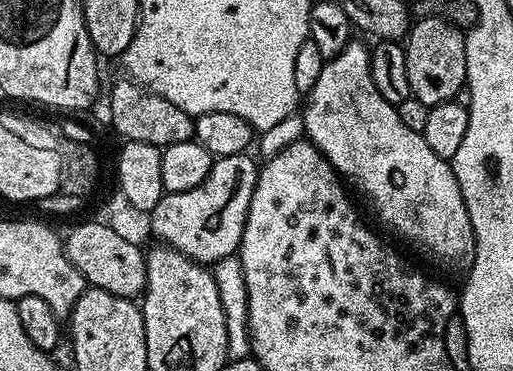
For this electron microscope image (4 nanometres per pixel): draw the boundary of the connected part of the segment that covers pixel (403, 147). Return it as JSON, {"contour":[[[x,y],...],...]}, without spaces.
{"contour":[[[351,42],[347,48],[340,50],[340,54],[327,59],[320,70],[320,78],[316,78],[316,86],[305,93],[300,115],[306,127],[305,139],[326,155],[326,161],[337,170],[343,181],[351,185],[354,183],[362,191],[363,198],[370,203],[371,210],[388,231],[395,232],[400,239],[423,248],[428,255],[446,264],[469,266],[474,263],[472,222],[468,218],[451,161],[436,154],[436,150],[428,146],[420,132],[408,130],[408,126],[400,122],[397,107],[388,103],[384,94],[376,90],[372,82],[370,48],[367,45]]]}

